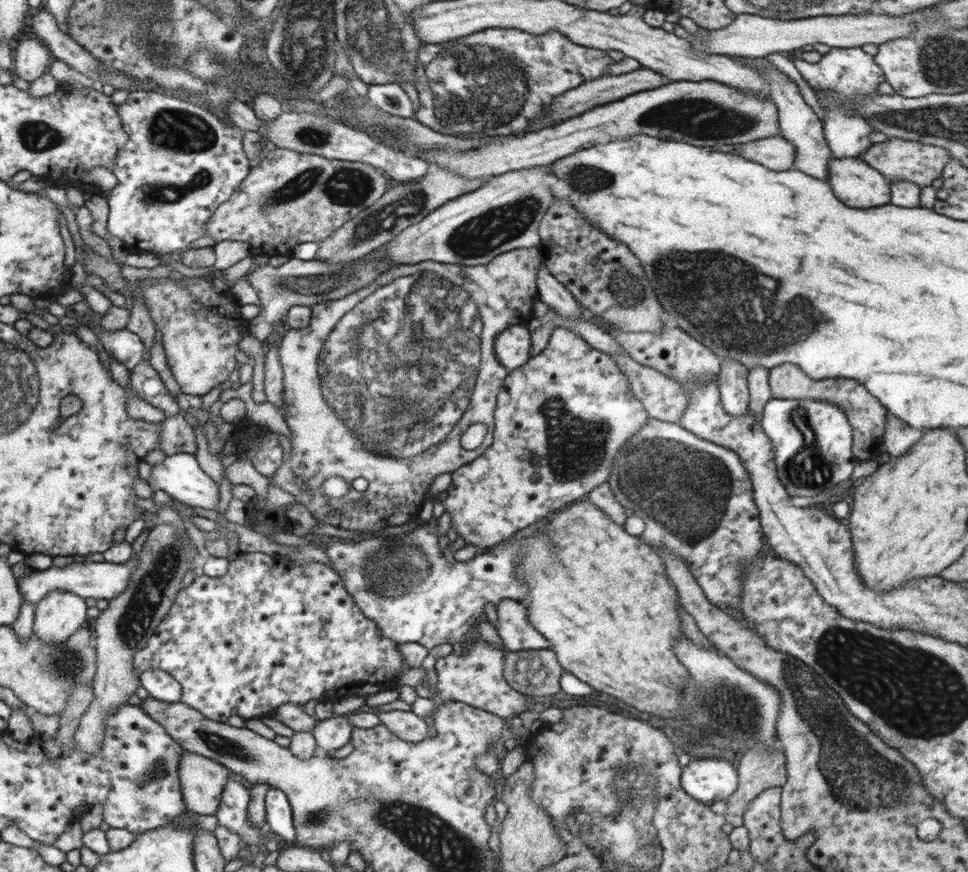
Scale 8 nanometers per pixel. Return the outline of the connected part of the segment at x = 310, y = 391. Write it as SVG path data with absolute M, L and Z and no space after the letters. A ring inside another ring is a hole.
M537 246L537 247L531 247L531 248L518 248L518 249L515 249L515 250L512 250L512 251L508 251L508 252L505 252L505 254L502 254L502 255L499 255L499 256L496 256L496 258L494 258L494 259L493 259L493 260L492 260L492 261L491 261L491 262L490 262L490 263L488 263L488 264L484 264L484 265L477 265L477 266L471 266L471 267L470 267L470 266L468 266L468 267L464 267L464 266L460 266L460 265L458 265L458 264L452 264L452 265L448 265L448 264L440 264L440 263L438 263L438 262L433 262L433 261L423 261L423 262L420 262L420 263L418 263L418 264L402 264L402 265L398 265L398 266L396 266L396 267L394 267L394 268L392 268L392 269L389 269L389 270L388 270L388 272L386 272L386 273L382 273L382 275L380 275L380 277L378 277L378 279L376 279L376 280L375 280L375 281L374 281L374 282L372 282L372 284L369 284L369 285L368 285L368 286L366 286L366 287L364 287L364 288L360 288L360 290L358 290L358 291L357 291L357 292L356 292L356 293L353 293L353 294L350 294L350 295L348 295L348 296L346 296L346 297L344 297L344 298L342 298L342 299L339 299L339 300L330 300L330 301L326 301L326 302L322 302L322 303L319 303L319 304L316 304L316 305L315 305L315 306L312 306L312 307L311 307L311 319L310 319L310 324L309 324L309 326L308 326L308 327L304 327L304 328L301 328L301 329L290 329L290 328L285 328L285 329L281 329L281 331L282 331L282 333L281 333L281 336L280 336L280 338L278 338L278 341L279 341L279 342L278 342L278 349L279 349L279 360L280 360L280 365L281 365L281 367L282 367L282 371L283 371L283 401L284 401L284 402L285 402L285 405L286 405L286 406L287 406L287 411L286 411L286 414L285 414L285 416L284 416L284 417L285 417L285 421L286 421L286 422L287 422L287 424L288 424L288 426L289 426L289 428L290 428L290 430L291 430L291 432L292 432L292 440L291 440L291 452L290 452L290 457L288 457L288 461L283 461L283 463L282 463L282 464L281 464L281 467L280 467L280 468L279 468L279 469L278 469L278 470L277 470L277 473L276 473L276 474L275 474L275 475L274 475L274 476L273 476L273 478L270 478L270 483L272 483L272 484L273 484L273 485L276 485L276 486L279 486L279 487L280 487L280 488L281 488L281 489L282 489L282 490L285 490L285 491L286 491L286 492L289 492L289 493L290 493L290 494L293 494L293 495L294 495L294 496L295 496L295 497L296 497L296 498L297 498L297 502L300 502L300 504L302 504L302 505L303 505L303 506L304 506L304 507L306 507L306 509L308 509L308 511L309 511L309 512L310 512L310 514L312 514L312 517L314 517L314 518L317 518L317 519L318 519L318 520L321 520L321 521L322 521L322 522L324 522L324 523L323 523L323 524L332 524L332 526L337 526L337 527L339 527L339 528L344 528L344 530L358 530L358 531L364 531L364 533L365 533L365 534L368 534L368 533L371 533L371 532L374 532L374 533L375 533L375 532L376 532L376 531L379 531L379 530L380 530L380 529L384 529L384 528L386 528L386 527L387 527L387 526L396 526L396 525L402 525L402 524L404 524L404 523L407 523L407 522L411 522L411 523L412 523L412 522L413 522L413 521L415 521L415 519L417 519L417 517L418 517L418 515L419 515L419 513L420 513L420 510L421 510L421 508L422 508L422 506L423 506L423 503L424 503L424 502L425 502L425 500L426 500L426 493L427 493L427 490L429 490L429 488L430 488L430 486L431 486L431 484L432 484L432 482L433 482L433 481L434 481L434 479L435 479L435 478L436 478L436 476L438 476L438 475L439 475L439 474L444 474L444 472L449 472L449 473L451 473L451 472L452 472L452 471L455 471L455 470L456 470L456 469L457 469L457 468L460 468L460 467L461 467L461 466L464 466L464 464L468 464L468 463L469 463L469 462L473 462L473 460L474 460L474 459L475 459L475 458L478 458L478 457L479 457L479 456L480 456L480 455L481 455L481 454L482 454L482 453L484 453L484 452L485 452L485 450L486 450L486 449L487 449L487 448L488 448L488 447L489 447L489 446L490 446L490 445L491 445L491 444L492 444L492 443L493 443L493 430L494 430L494 429L495 429L495 422L494 422L494 413L495 413L495 408L496 408L496 405L497 405L497 400L498 400L498 393L499 393L499 392L500 392L500 389L501 389L501 386L502 386L502 383L504 383L504 380L505 380L505 379L506 379L506 376L508 376L508 374L509 374L509 371L508 371L508 370L507 370L507 369L506 369L506 368L504 368L504 366L502 366L502 364L500 364L500 360L498 360L498 359L497 359L497 358L496 358L496 355L495 355L495 338L496 338L496 335L498 335L498 334L499 334L499 332L500 332L500 331L503 331L503 330L504 330L504 329L507 329L507 328L508 328L508 327L509 327L509 326L512 326L512 325L524 325L524 326L526 326L526 325L531 325L531 324L530 324L530 320L533 320L533 319L535 319L535 317L534 317L534 315L533 315L533 314L532 314L532 311L531 311L531 310L532 310L532 307L533 307L533 305L534 305L534 303L535 303L535 302L536 302L536 301L538 301L538 300L539 300L539 291L538 291L538 288L537 288L537 284L536 284L536 275L537 275L537 274L538 274L538 270L540 270L540 265L541 265L541 264L542 264L542 263L543 263L543 262L542 262L542 257L541 257L541 248L540 248L540 246ZM422 346L424 346L424 348L426 348L426 346L428 346L428 348L430 348L430 350L431 350L431 351L436 351L436 360L434 360L434 362L438 362L438 366L434 366L434 372L436 372L436 374L422 374L422 376L421 376L421 375L420 375L420 374L419 374L419 375L418 375L418 374L417 374L417 373L416 373L416 375L415 375L415 374L410 374L410 362L411 362L411 365L413 365L413 366L414 366L414 365L415 365L415 364L414 364L414 363L416 363L416 362L417 362L417 361L418 361L418 359L419 359L419 357L420 357L420 356L421 356L421 354L424 354L424 352L422 352L422 350L423 350L423 348L422 348ZM450 358L453 358L453 359L454 359L454 360L455 360L455 361L457 361L457 362L462 362L462 365L464 365L464 366L467 366L467 365L469 365L469 364L472 364L472 366L473 366L473 367L476 367L476 368L478 368L478 370L477 370L477 372L478 372L478 376L477 376L477 378L476 378L476 380L475 380L475 386L474 386L474 390L472 390L472 396L471 396L471 399L470 399L470 400L469 400L469 401L470 401L470 403L469 403L469 405L468 405L468 407L467 407L467 409L466 409L466 411L465 411L465 412L464 412L464 414L463 414L463 415L462 415L462 416L461 416L461 417L460 417L460 420L459 420L459 421L458 421L458 422L457 422L457 424L452 424L452 426L450 426L450 418L442 418L442 414L440 414L440 416L436 416L436 418L434 418L434 420L436 420L436 422L429 422L429 425L434 425L434 426L438 426L438 427L437 427L437 428L434 428L434 429L430 429L430 430L435 430L435 431L439 431L439 432L448 432L448 436L446 436L446 438L444 438L444 440L441 440L441 441L440 441L440 442L437 442L437 443L436 443L436 444L433 444L433 445L432 445L432 444L430 444L430 445L429 445L429 446L428 446L428 445L427 445L427 446L425 446L425 445L423 445L423 444L422 444L422 442L420 442L420 444L418 444L418 442L414 442L414 441L411 441L411 440L408 440L408 441L407 441L407 442L406 442L406 444L405 444L405 445L404 445L404 454L406 454L406 452L418 452L418 454L417 454L417 455L414 455L414 456L411 456L411 457L408 457L408 458L400 458L400 457L398 457L398 456L394 456L394 455L393 455L393 454L388 454L388 449L387 449L387 443L388 443L388 442L389 442L389 439L390 439L390 434L389 434L389 433L388 433L388 432L387 432L387 431L386 431L386 430L387 430L387 428L388 428L388 424L389 424L389 421L390 421L390 420L391 420L391 419L392 419L392 418L393 418L393 417L395 417L395 416L396 416L396 407L397 407L397 406L398 406L398 402L396 402L396 400L400 400L400 398L392 398L392 394L394 394L394 392L398 392L398 390L404 390L404 386L408 386L408 388L406 388L406 390L408 390L408 392L410 392L410 391L411 391L411 390L412 390L412 382L414 382L414 383L416 383L416 384L414 384L414 386L416 386L416 387L417 387L417 388L418 388L418 387L420 387L420 386L423 386L423 385L426 385L426 384L427 384L427 383L428 383L428 384L430 384L430 383L434 383L434 385L435 385L435 386L436 386L436 384L442 384L442 385L444 385L444 388L447 388L447 386L445 386L445 384L444 384L444 383L445 383L445 381L444 381L444 380L445 380L445 378L446 378L446 376L447 376L447 374L450 374L450 375L451 375L451 374L455 374L455 375L456 375L456 374L457 374L457 375L458 375L458 374L460 374L460 373L458 373L458 372L459 372L459 371L454 371L454 368L452 368L452 367L451 367L451 365L450 365L450 364L449 364L449 363L448 363L448 361L447 361L447 360L448 360L448 359L450 359ZM478 423L480 423L480 424L485 424L485 425L486 425L486 428L487 428L487 433L486 433L486 436L485 436L485 437L484 437L484 440L483 440L483 443L482 443L482 444L481 444L481 445L480 445L480 446L479 446L479 447L478 447L478 448L475 448L475 449L474 449L474 450L466 450L466 449L465 449L465 448L462 448L462 445L461 445L461 436L462 436L462 434L463 434L463 432L464 432L464 431L465 431L465 430L466 430L466 429L467 429L467 428L468 428L468 427L469 427L469 426L470 426L470 425L473 425L473 424L478 424ZM331 476L334 476L334 477L342 477L342 478L343 478L343 479L344 479L344 480L345 480L345 481L346 481L346 482L347 482L347 484L352 484L352 481L353 481L353 480L354 480L354 479L355 479L355 478L365 478L365 479L366 479L366 480L368 480L368 482L370 482L370 488L367 488L367 489L366 489L366 490L365 490L365 491L366 491L366 496L370 496L370 492L374 492L374 484L386 484L386 486L384 486L384 488L378 488L378 486L376 486L376 494L378 494L378 492L382 492L382 494L384 494L384 496L386 496L386 502L384 502L384 500L382 500L382 502L380 502L380 500L378 500L378 502L374 502L374 510L372 510L372 514L370 514L370 516L340 516L340 508L344 508L344 499L343 499L343 498L336 498L336 497L329 497L329 496L328 496L328 495L326 495L326 493L325 493L325 492L324 492L324 489L323 489L323 487L322 487L322 484L324 484L324 481L325 481L325 480L328 480L328 478L330 478L330 477L331 477ZM301 484L305 484L305 486L307 486L307 491L305 491L305 490L304 490L304 489L303 489L303 488L302 488L302 487L301 487Z

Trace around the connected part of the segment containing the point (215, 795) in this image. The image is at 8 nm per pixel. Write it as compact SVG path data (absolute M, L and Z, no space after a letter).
M184 752L179 760L183 796L190 813L214 815L222 802L223 792L231 782L231 770L219 761Z

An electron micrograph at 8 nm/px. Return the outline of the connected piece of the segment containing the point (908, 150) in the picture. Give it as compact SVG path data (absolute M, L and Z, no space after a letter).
M889 137L882 143L874 143L858 158L882 173L888 182L910 181L919 187L930 186L933 180L940 178L944 166L951 160L945 148L896 137Z

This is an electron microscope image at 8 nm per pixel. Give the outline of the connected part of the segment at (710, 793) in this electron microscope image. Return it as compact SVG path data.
M693 758L682 770L681 786L692 798L710 806L713 802L724 801L738 788L738 770L728 758Z

